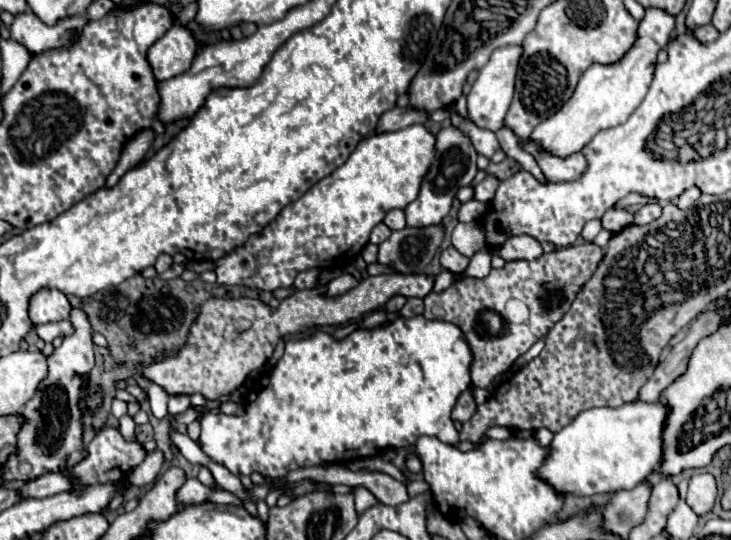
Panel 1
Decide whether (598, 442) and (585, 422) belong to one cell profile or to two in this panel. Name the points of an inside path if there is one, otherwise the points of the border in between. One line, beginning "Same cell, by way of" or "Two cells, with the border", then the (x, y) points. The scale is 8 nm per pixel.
Same cell, by way of (586, 436)

